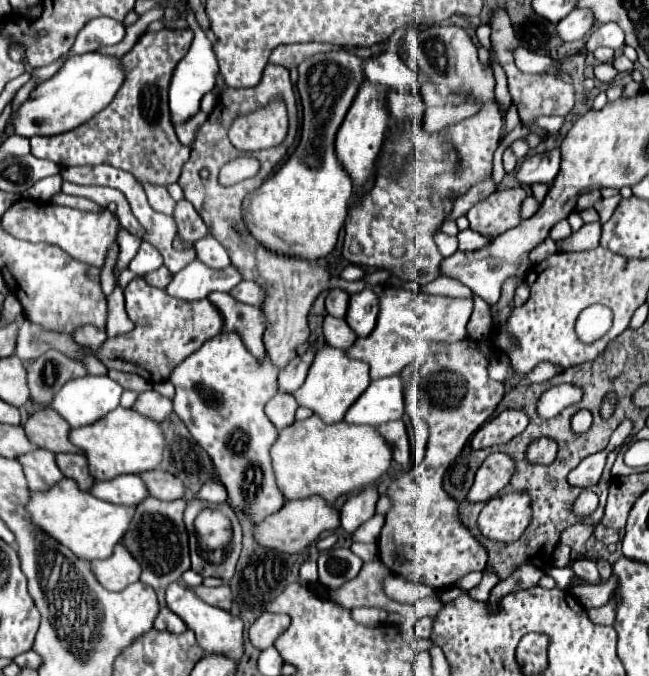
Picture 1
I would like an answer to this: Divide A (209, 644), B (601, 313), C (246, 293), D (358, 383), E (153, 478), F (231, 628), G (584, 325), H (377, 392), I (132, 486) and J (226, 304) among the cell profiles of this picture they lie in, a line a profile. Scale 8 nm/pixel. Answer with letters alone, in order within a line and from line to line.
A F
B G
C
D
E
H
I
J

